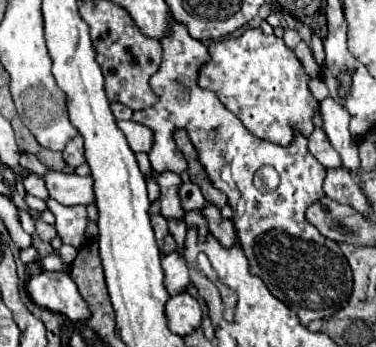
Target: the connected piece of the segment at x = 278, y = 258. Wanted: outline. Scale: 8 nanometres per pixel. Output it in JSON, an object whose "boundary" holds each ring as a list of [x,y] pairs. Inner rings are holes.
{"boundary":[[[174,21],[160,43],[162,63],[150,77],[150,87],[158,101],[148,109],[134,111],[134,121],[154,131],[154,147],[148,153],[152,169],[158,173],[174,171],[178,175],[186,169],[186,161],[172,137],[176,129],[184,129],[201,165],[210,175],[210,181],[216,189],[226,193],[228,203],[234,209],[234,227],[244,255],[250,261],[250,273],[258,275],[274,297],[296,311],[304,325],[314,319],[332,317],[346,305],[352,293],[352,269],[338,243],[320,235],[306,219],[306,209],[324,197],[322,183],[326,177],[326,169],[308,151],[306,137],[294,133],[292,143],[280,147],[250,135],[242,121],[230,113],[212,91],[198,87],[198,71],[210,61],[208,47],[202,41],[192,39],[182,23]],[[264,165],[274,167],[280,175],[280,185],[272,193],[262,193],[252,183],[254,173]],[[224,173],[228,173],[230,179],[224,179]],[[280,209],[288,211],[288,223],[272,221]]]}

